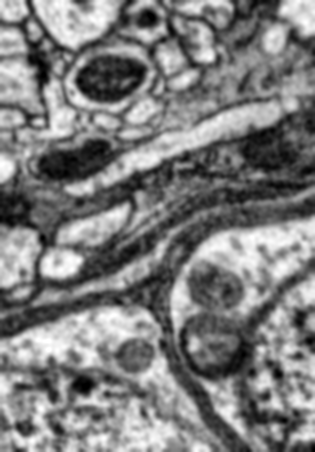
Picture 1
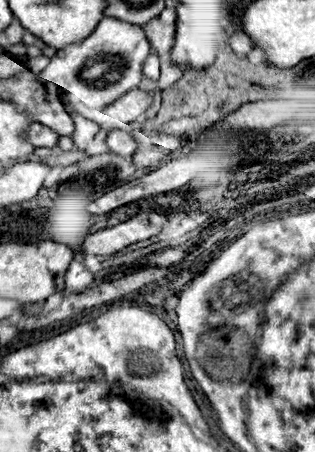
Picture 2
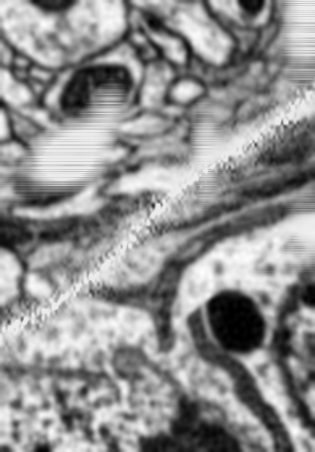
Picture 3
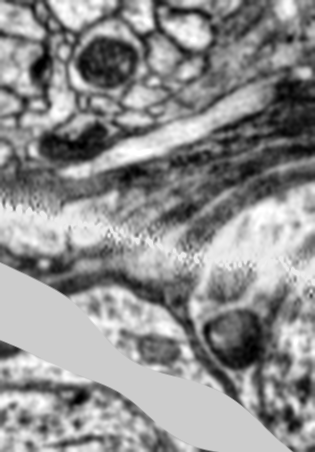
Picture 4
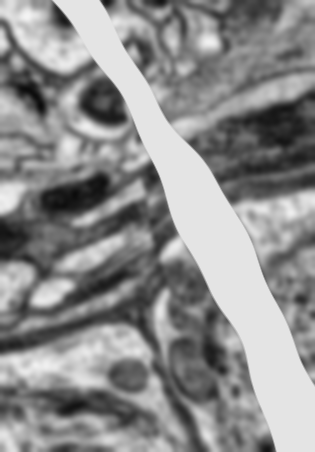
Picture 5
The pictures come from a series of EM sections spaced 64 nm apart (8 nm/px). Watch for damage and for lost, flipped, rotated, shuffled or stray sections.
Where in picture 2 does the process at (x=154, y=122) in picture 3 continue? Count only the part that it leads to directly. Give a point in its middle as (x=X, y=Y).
(x=130, y=107)

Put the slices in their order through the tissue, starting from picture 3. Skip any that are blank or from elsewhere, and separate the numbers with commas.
3, 4, 1, 5, 2

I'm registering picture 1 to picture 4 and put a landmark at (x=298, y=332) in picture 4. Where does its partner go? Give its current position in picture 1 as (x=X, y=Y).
(x=289, y=346)

